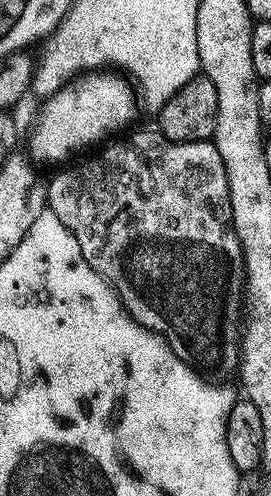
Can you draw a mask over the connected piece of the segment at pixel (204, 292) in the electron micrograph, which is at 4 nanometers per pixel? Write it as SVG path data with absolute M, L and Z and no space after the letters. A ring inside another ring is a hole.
M153 131L123 135L118 138L123 140L115 139L110 142L115 144L98 150L103 152L95 151L91 160L71 163L66 166L71 168L49 177L48 210L68 226L80 242L84 262L114 287L135 323L164 337L176 358L203 377L231 375L237 373L240 359L246 260L232 222L224 158L210 140L172 142L161 131Z

